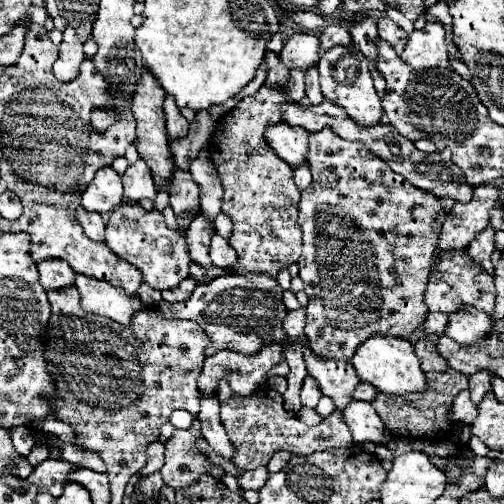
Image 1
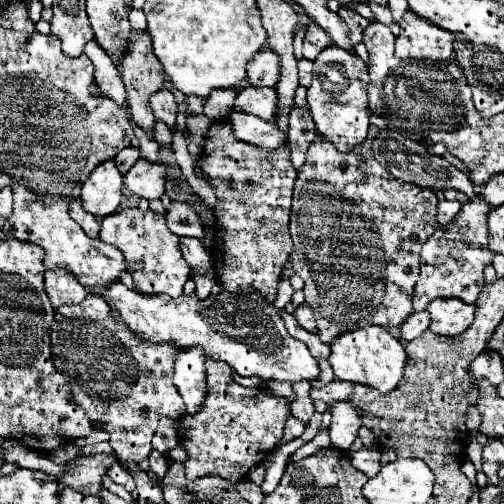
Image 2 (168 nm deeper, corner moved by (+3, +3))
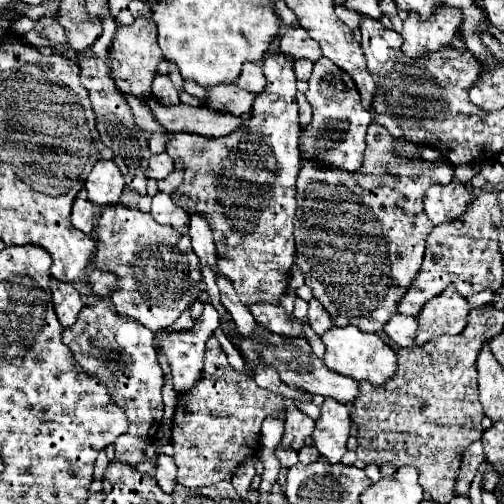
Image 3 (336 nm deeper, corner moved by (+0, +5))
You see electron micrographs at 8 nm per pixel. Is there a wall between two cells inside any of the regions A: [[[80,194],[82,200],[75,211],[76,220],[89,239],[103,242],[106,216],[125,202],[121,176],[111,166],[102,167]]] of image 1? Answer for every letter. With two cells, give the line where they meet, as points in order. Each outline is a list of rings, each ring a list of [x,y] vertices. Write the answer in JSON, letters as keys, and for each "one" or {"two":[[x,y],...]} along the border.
{"A":{"two":[[81,205],[86,210],[99,212],[105,217]]}}

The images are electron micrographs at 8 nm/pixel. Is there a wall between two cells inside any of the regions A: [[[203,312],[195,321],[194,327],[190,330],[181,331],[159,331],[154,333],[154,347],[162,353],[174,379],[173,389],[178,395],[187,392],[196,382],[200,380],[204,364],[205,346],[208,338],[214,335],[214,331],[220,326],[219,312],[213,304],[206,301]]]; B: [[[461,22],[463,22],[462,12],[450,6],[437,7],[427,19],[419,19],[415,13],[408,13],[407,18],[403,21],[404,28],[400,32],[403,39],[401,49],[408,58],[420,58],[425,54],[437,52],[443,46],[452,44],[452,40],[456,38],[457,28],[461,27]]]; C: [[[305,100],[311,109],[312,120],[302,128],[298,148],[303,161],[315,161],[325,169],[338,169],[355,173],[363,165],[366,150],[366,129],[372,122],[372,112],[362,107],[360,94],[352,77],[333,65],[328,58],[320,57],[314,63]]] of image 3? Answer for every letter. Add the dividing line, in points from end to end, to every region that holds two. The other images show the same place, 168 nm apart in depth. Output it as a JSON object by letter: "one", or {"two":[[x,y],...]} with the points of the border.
{"A":"one","B":"one","C":"one"}

